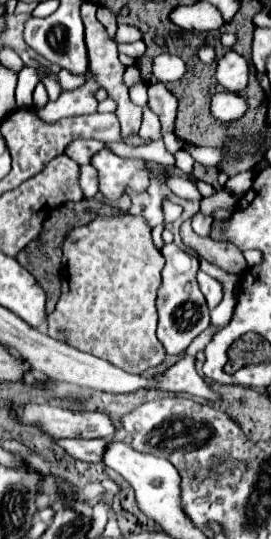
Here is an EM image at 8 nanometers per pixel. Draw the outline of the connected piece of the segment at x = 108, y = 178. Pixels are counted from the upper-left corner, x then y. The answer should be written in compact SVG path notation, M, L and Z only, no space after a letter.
M107 148L93 154L91 166L97 170L99 192L115 202L127 188L133 192L143 192L149 186L149 170L143 158L121 158Z

